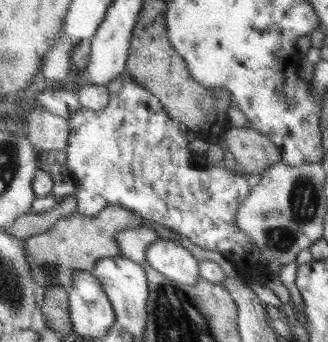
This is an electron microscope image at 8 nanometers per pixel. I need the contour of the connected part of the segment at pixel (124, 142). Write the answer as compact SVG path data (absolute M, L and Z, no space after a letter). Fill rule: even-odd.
M127 70L109 81L106 88L109 90L107 107L99 112L81 107L68 120L71 132L65 148L65 168L75 184L76 214L93 218L103 208L111 206L137 212L142 218L154 220L181 236L187 236L193 244L205 250L223 254L257 297L268 305L281 305L281 300L267 287L273 275L269 273L268 262L264 260L259 247L255 247L253 239L235 225L237 208L251 192L247 177L233 169L229 172L229 169L215 166L213 184L209 184L209 180L205 180L207 184L197 184L197 174L201 172L191 166L188 141L179 130L181 123L169 116L161 101L143 85L137 84Z

